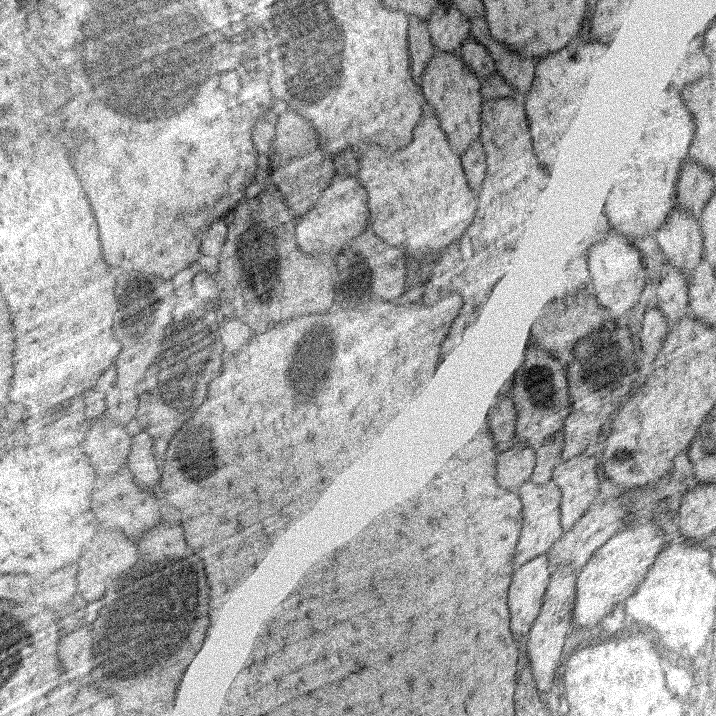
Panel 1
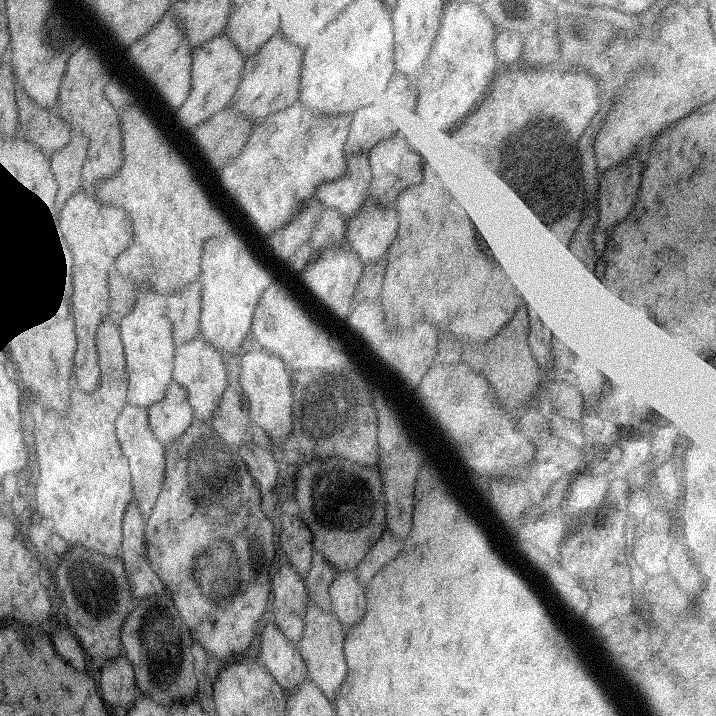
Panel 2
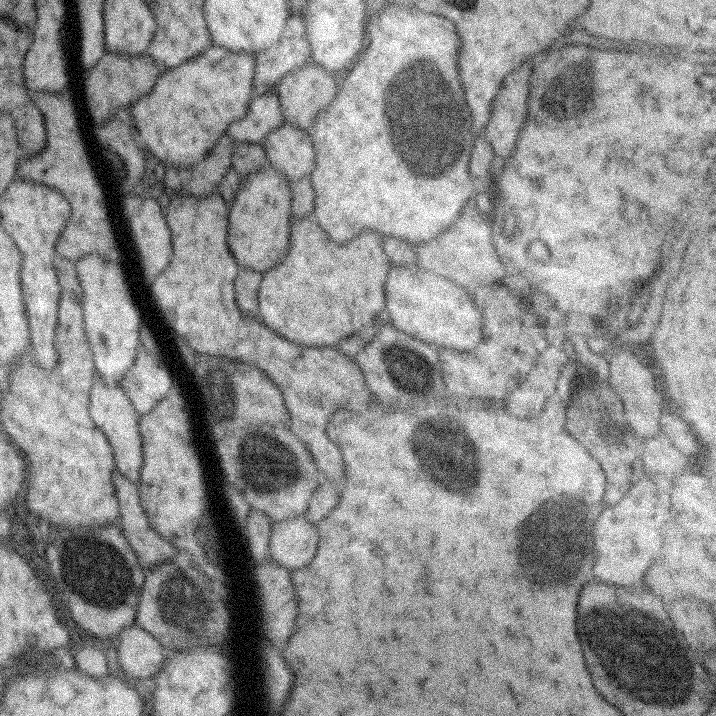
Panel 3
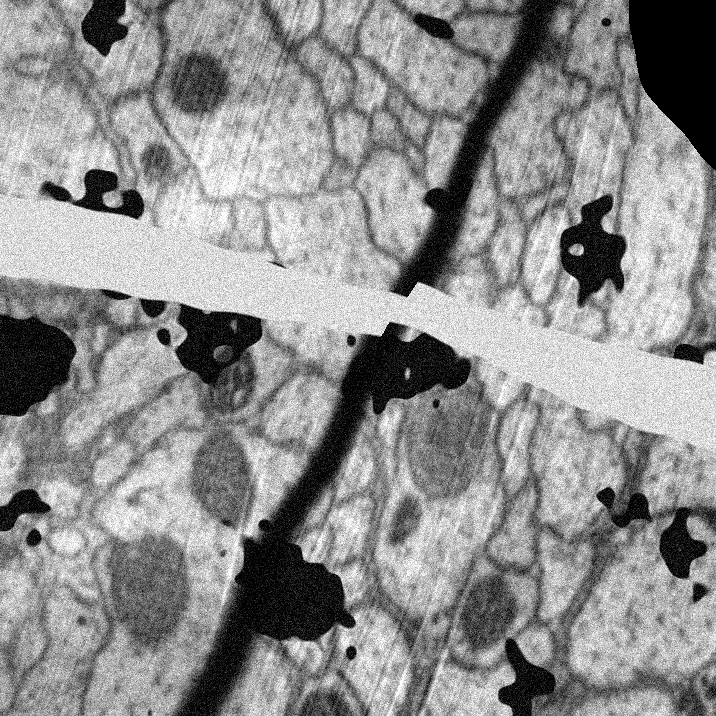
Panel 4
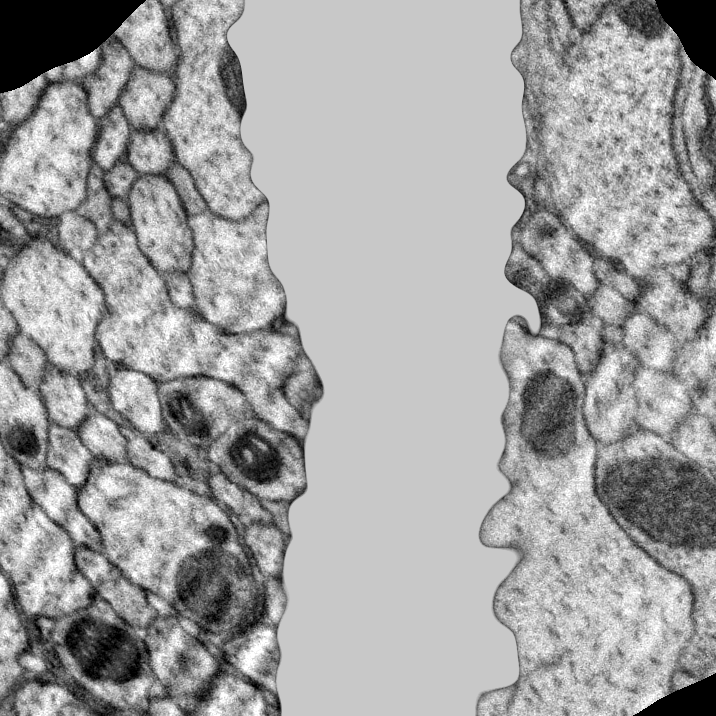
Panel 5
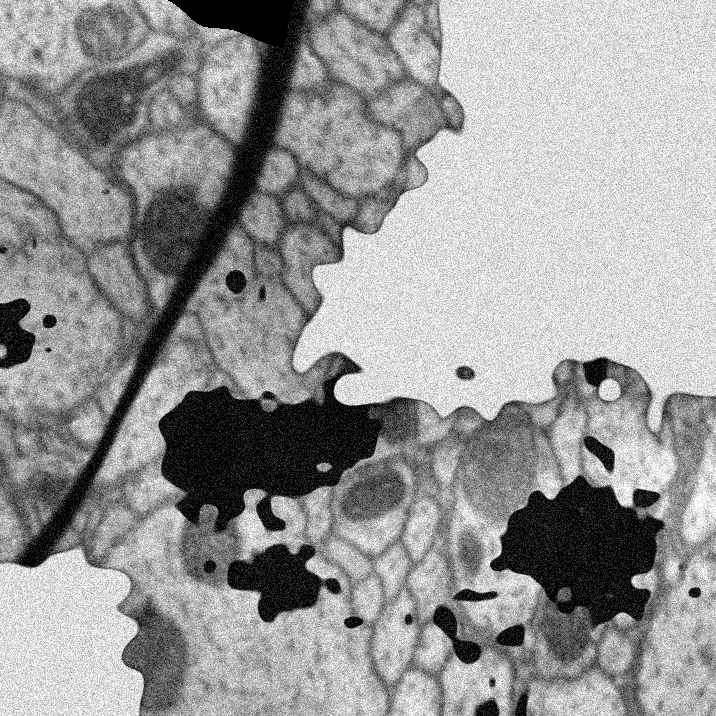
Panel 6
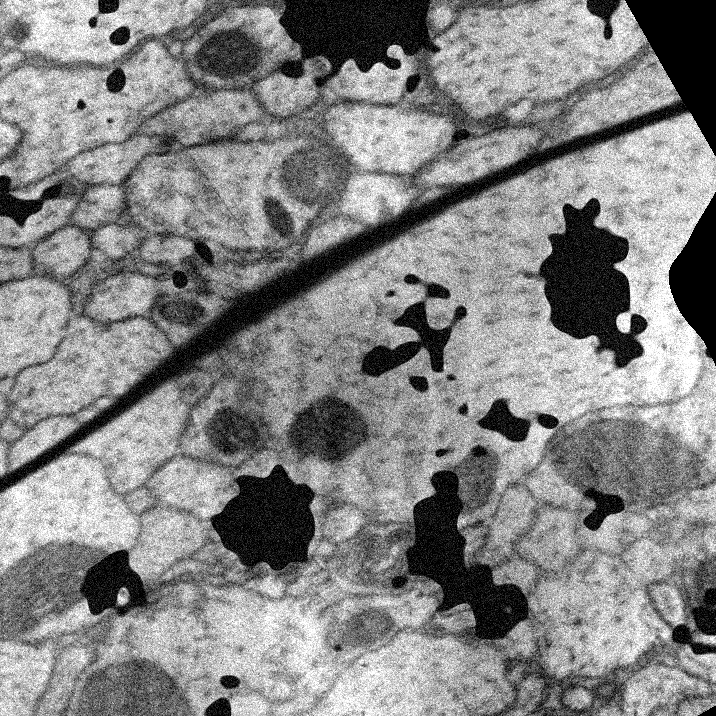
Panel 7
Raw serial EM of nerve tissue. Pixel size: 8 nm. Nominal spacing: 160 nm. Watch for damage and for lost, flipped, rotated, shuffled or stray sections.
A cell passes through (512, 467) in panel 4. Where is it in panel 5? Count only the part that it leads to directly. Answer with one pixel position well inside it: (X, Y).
(48, 491)

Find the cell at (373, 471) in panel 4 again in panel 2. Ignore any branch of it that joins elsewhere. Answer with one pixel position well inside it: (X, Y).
(297, 542)

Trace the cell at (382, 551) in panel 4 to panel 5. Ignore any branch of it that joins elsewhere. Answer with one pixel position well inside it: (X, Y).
(181, 547)

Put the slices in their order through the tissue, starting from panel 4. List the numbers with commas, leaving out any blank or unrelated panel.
4, 6, 2, 3, 5, 7, 1

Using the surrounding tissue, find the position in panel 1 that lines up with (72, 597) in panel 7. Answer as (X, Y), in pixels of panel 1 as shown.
(278, 77)

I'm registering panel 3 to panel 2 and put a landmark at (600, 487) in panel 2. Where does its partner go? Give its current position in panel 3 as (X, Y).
(589, 375)

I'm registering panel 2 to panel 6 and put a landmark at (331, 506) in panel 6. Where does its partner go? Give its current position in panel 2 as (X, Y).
(392, 519)

